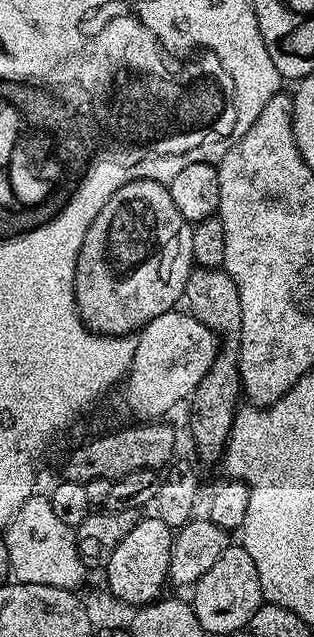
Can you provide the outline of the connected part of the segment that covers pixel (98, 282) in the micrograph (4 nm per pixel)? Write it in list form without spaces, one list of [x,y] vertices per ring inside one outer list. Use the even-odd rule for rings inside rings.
[[[145,178],[130,179],[107,198],[79,250],[73,302],[81,323],[99,336],[140,333],[159,314],[174,311],[182,303],[187,278],[195,267],[190,221],[179,214],[162,181],[141,179]]]

